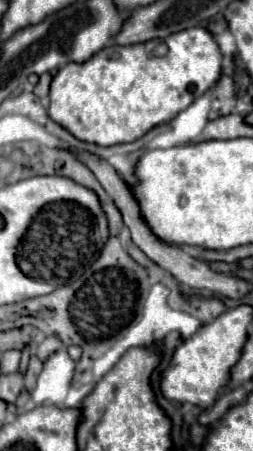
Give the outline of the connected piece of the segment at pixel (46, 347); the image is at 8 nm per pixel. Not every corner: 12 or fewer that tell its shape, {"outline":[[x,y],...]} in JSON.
{"outline":[[44,337],[38,345],[38,359],[46,359],[60,349],[60,339]]}

